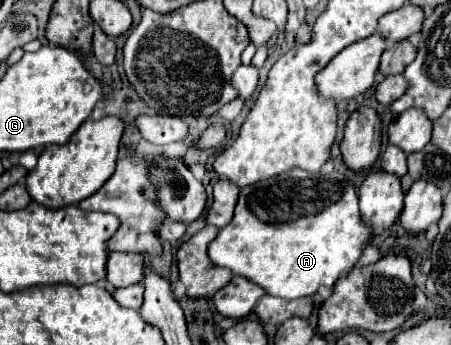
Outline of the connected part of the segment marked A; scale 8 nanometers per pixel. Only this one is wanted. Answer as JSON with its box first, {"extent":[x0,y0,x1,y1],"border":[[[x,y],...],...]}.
{"extent":[209,169,373,299],"border":[[[291,169],[283,175],[241,189],[235,217],[219,231],[217,239],[209,245],[209,257],[215,265],[227,267],[235,275],[243,275],[249,281],[261,285],[269,295],[299,299],[315,295],[321,285],[333,287],[339,277],[353,269],[371,239],[373,231],[361,219],[357,189],[351,179],[339,181],[327,175],[323,177],[319,173]]]}

